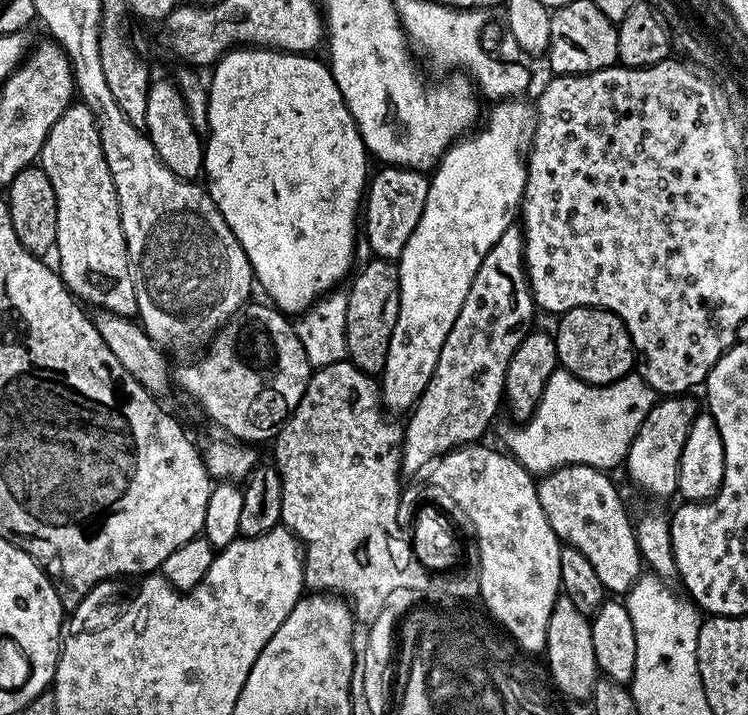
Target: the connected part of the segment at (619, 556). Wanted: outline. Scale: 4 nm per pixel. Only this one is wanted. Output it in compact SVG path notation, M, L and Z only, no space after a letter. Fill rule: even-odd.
M564 464L541 475L536 485L542 514L561 545L586 554L598 582L612 594L626 594L642 574L636 529L620 501L620 492L607 471L585 464ZM620 592L620 593L616 593Z

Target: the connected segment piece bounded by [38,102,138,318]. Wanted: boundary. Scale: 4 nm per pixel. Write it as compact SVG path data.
M73 102L54 122L50 134L40 151L39 168L50 178L57 198L58 226L54 256L60 259L58 271L69 292L81 302L93 304L93 309L106 312L117 312L119 316L135 317L138 312L138 301L134 282L130 278L128 265L128 239L122 230L120 203L114 190L106 158L102 154L102 142L98 134L96 119L90 109L82 102Z

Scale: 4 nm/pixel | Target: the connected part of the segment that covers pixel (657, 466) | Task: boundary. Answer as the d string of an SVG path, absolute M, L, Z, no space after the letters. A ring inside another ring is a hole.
M672 394L667 398L657 399L630 446L626 457L628 476L648 496L664 500L667 496L677 495L676 483L682 446L686 442L692 420L698 415L698 408L690 397L688 394Z

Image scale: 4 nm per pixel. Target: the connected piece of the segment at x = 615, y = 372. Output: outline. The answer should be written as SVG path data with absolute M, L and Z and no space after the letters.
M571 308L557 320L560 321L557 322L556 328L554 327L554 335L560 359L559 367L563 371L577 376L580 380L585 380L587 384L613 384L615 380L621 380L623 376L633 371L634 361L637 359L636 351L632 348L632 339L622 318L618 318L605 308Z

